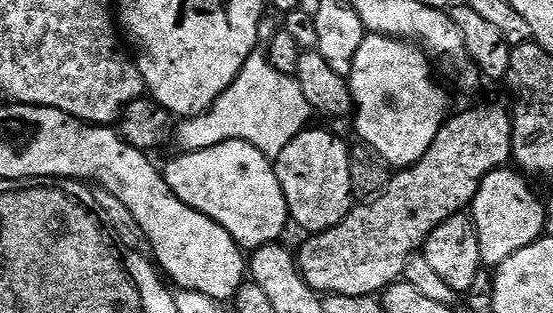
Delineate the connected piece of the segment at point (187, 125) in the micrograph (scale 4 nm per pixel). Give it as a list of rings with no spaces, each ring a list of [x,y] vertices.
[[[255,53],[248,57],[248,61],[244,61],[240,73],[232,81],[232,85],[228,85],[228,89],[224,89],[224,93],[210,108],[204,113],[195,115],[192,119],[182,119],[179,122],[178,143],[182,146],[179,148],[183,152],[199,151],[208,149],[212,145],[220,145],[224,141],[239,139],[260,149],[260,153],[264,153],[267,159],[276,161],[280,157],[280,153],[284,153],[284,149],[288,149],[288,145],[307,126],[306,119],[302,116],[302,111],[306,110],[304,93],[300,93],[297,78],[277,71],[270,63],[269,54]]]

